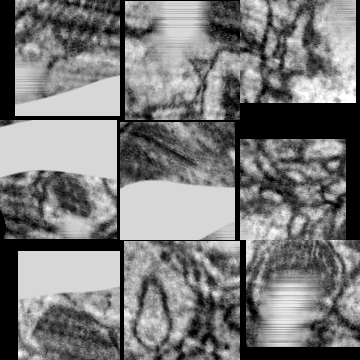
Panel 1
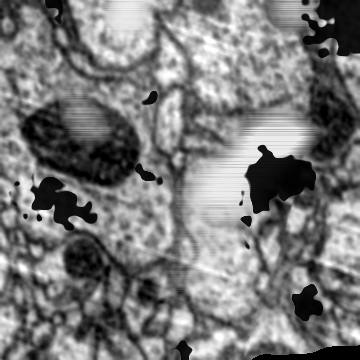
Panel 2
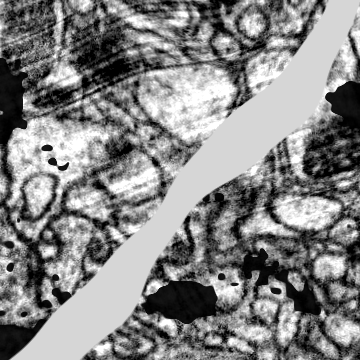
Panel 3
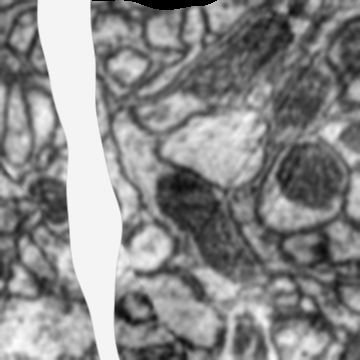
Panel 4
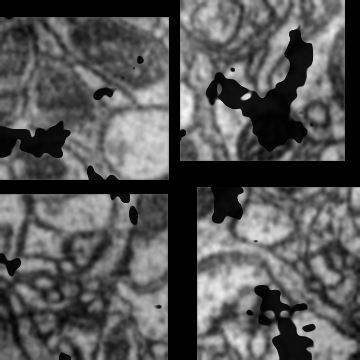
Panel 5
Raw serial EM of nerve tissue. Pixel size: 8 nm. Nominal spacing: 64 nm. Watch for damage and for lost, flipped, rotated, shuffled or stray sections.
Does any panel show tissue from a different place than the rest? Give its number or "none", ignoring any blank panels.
2

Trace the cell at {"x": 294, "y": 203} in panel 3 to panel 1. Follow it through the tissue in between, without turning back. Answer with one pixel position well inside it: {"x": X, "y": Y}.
{"x": 141, "y": 6}

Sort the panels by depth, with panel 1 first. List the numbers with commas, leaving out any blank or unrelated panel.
1, 4, 5, 3

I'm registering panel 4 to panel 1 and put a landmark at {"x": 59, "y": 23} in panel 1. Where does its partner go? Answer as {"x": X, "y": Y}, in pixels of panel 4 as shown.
{"x": 204, "y": 82}

